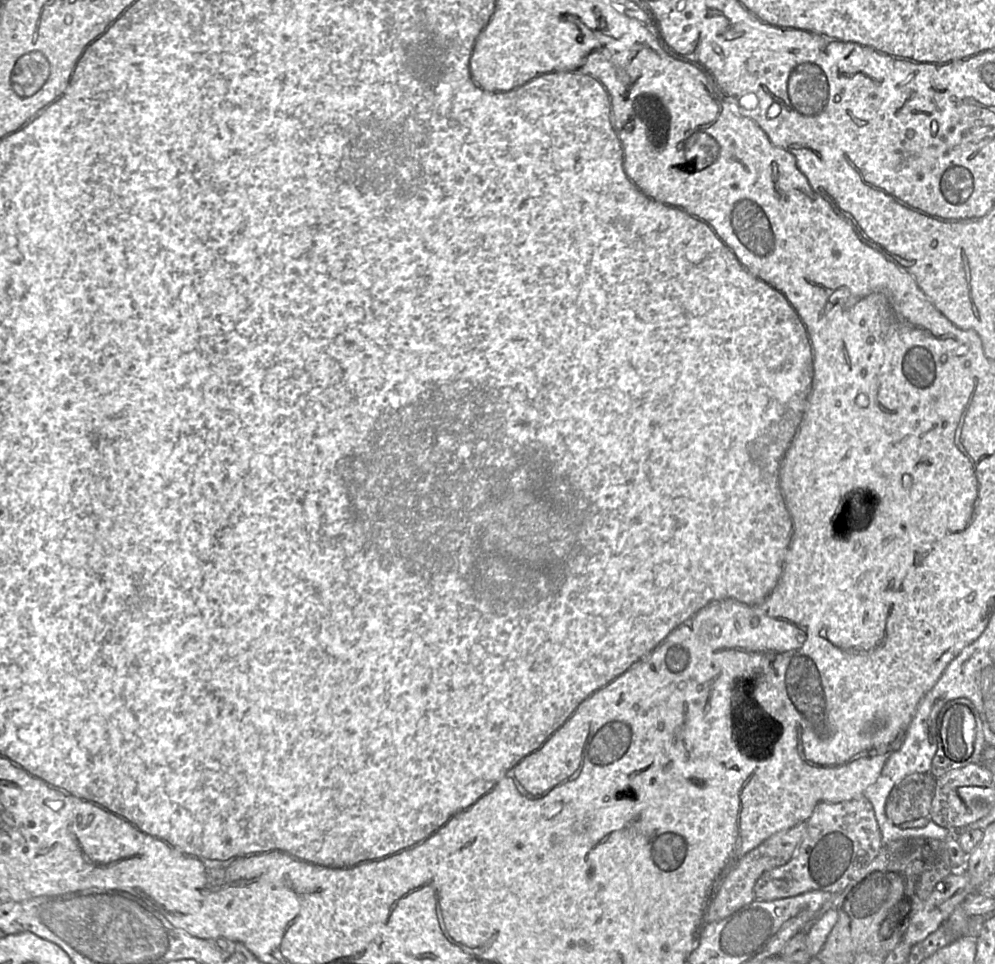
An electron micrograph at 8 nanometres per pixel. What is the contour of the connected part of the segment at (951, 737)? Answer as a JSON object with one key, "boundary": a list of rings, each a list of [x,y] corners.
{"boundary":[[[948,702],[939,713],[937,733],[944,752],[952,759],[964,761],[972,756],[976,721],[967,705]]]}

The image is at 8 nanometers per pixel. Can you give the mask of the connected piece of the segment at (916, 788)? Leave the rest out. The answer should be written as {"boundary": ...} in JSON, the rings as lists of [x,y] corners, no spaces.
{"boundary":[[[930,772],[906,776],[888,796],[885,806],[887,817],[896,826],[929,817],[935,789],[936,778]]]}

